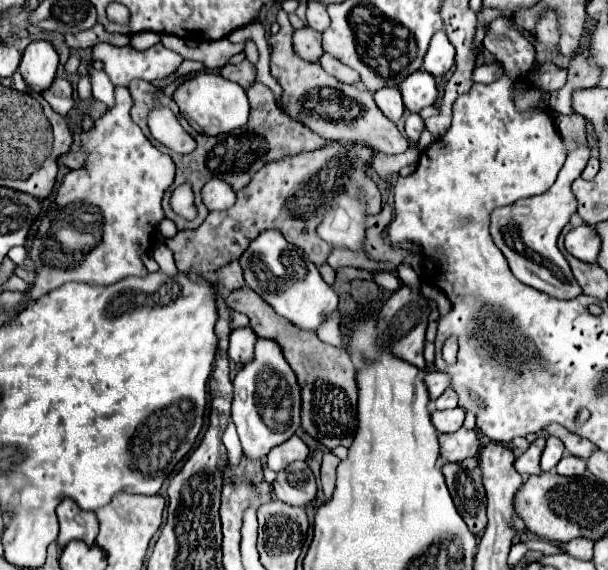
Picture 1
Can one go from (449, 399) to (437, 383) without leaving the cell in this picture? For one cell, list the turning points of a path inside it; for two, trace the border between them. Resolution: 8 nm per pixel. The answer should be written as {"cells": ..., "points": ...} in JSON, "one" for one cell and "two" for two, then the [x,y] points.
{"cells":"two","points":[[431,403],[434,403],[444,393],[444,390],[446,390],[446,388],[449,387]]}

